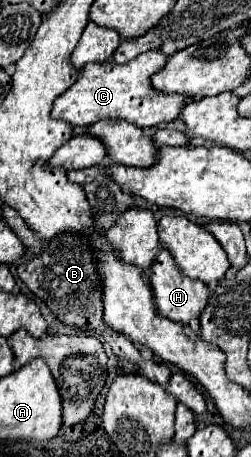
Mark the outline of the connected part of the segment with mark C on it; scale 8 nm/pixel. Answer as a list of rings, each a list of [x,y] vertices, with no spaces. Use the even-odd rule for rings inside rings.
[[[149,50],[123,66],[113,62],[87,64],[81,70],[79,80],[55,100],[51,116],[59,120],[67,120],[77,128],[87,128],[105,118],[121,118],[139,128],[169,124],[179,118],[181,110],[191,98],[185,94],[165,94],[151,86],[151,76],[157,74],[165,64],[167,64],[167,56],[155,50]]]

